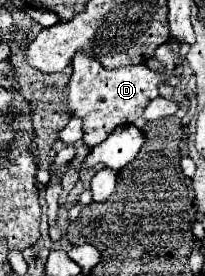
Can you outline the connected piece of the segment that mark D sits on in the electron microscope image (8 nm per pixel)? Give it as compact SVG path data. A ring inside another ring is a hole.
M169 43L159 45L153 53L153 59L161 63L161 69L153 71L145 63L119 67L119 69L103 69L95 59L77 55L73 59L73 75L65 85L67 101L65 113L69 117L79 117L83 121L83 143L93 149L103 143L119 125L131 125L143 117L145 107L159 97L159 85L167 83L175 75L175 57Z

